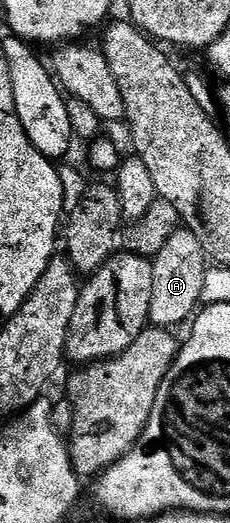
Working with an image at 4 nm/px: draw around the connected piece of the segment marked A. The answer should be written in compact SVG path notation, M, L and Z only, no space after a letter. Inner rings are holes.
M179 230L172 234L172 238L168 238L168 242L164 242L162 249L152 257L152 263L154 269L149 323L156 328L177 329L177 324L185 325L201 305L201 290L208 269L208 257L190 231Z

